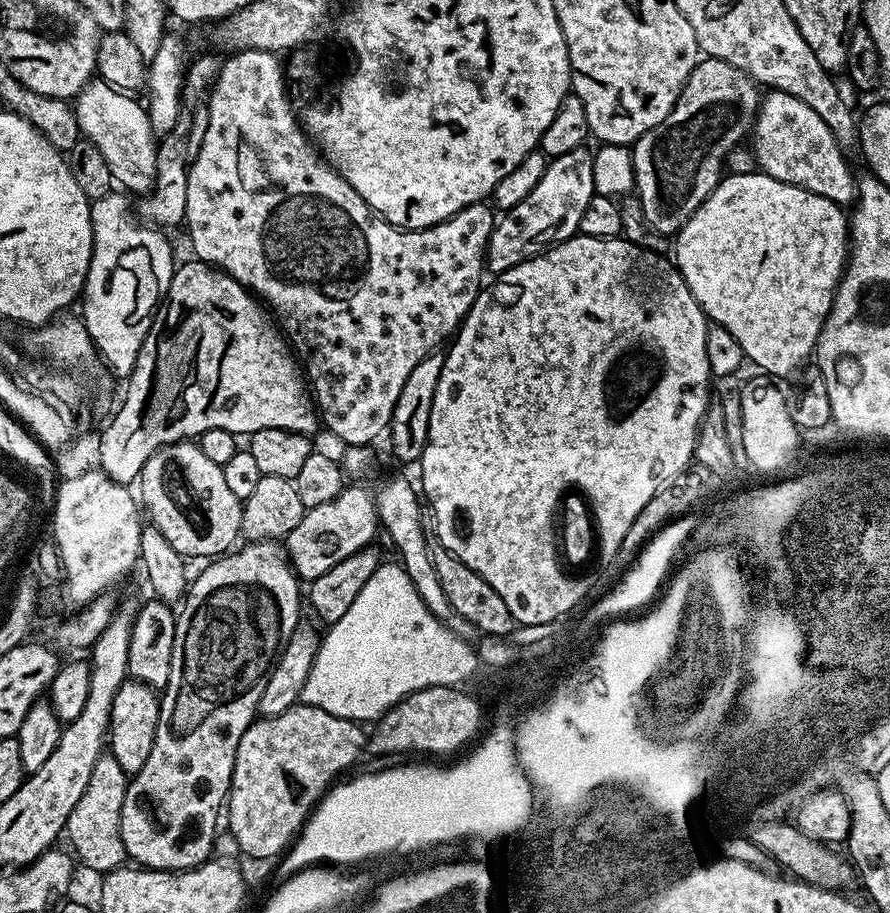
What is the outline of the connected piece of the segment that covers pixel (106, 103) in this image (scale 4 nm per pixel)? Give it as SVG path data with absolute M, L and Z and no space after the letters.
M96 78L75 97L74 107L83 139L93 143L102 152L113 181L129 193L145 194L151 191L155 182L158 140L152 131L145 105L139 104L136 99L135 95L122 92Z

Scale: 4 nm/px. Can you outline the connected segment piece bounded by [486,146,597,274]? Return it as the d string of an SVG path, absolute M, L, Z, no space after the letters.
M591 147L575 148L570 150L570 154L551 157L546 166L546 174L542 174L538 186L518 202L518 206L507 209L504 216L495 221L492 233L488 239L486 251L486 268L489 273L499 274L526 262L530 258L540 256L545 250L561 244L563 240L569 240L571 236L577 235L582 222L582 214L586 211L586 205L590 203L590 198L597 195L594 186L594 166L596 158Z

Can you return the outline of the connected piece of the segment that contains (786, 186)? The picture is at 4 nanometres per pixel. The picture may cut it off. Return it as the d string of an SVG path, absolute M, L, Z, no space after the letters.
M763 170L747 172L746 174L728 174L721 179L716 188L694 210L691 218L685 222L680 231L675 233L676 256L674 263L679 268L690 294L700 303L700 309L712 324L721 324L738 342L749 361L757 364L761 373L769 377L788 376L796 372L804 363L809 363L815 353L816 343L820 331L824 328L826 318L832 309L832 299L836 296L836 285L844 275L848 253L850 251L850 220L845 209L835 204L830 198L820 196L809 188L799 188L797 184L789 184L787 180L780 180L777 176L770 176Z

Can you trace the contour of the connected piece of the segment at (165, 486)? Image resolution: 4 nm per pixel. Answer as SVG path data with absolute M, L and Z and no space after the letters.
M179 440L150 454L140 471L139 484L138 500L147 519L148 516L152 519L149 520L151 527L157 528L181 556L216 558L241 539L242 502L226 487L223 467L210 462L210 458L202 454L199 443Z

